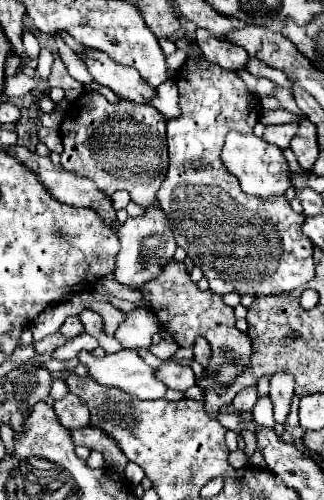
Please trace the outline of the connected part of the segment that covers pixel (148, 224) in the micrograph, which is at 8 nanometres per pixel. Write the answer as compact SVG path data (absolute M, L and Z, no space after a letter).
M153 205L147 209L147 213L143 217L129 217L121 229L117 231L117 237L121 241L121 249L117 253L117 261L115 261L115 281L117 283L125 283L131 285L135 289L143 287L143 281L151 281L159 275L159 269L173 259L173 253L177 249L175 245L175 237L169 229L169 223L165 219L165 215L161 213L159 205Z

